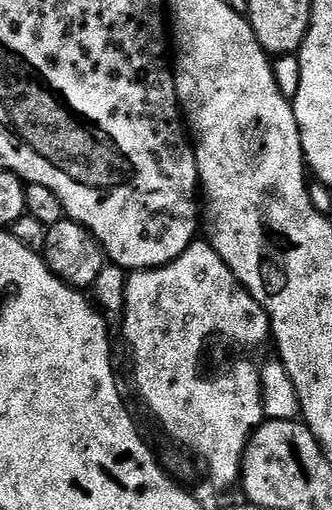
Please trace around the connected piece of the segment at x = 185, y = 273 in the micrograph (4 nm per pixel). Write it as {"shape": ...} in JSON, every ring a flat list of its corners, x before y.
{"shape":[[198,239,189,246,187,251,183,251,183,255,179,255,179,259,161,265,157,269,139,269,128,274,125,282,125,308,121,319,121,333,125,336,125,345,129,348,130,355,133,356,133,385,137,388,137,397,145,404,146,411,157,420,158,427,175,444,182,445,191,456,198,457,205,464,205,473,209,476,209,481,215,488,229,489,232,485,236,486,241,480,241,460,245,454,247,443,253,432,261,426,262,421,266,420,265,404,261,394,261,370,256,364,253,366,249,361,241,361,238,365,231,366,226,373,217,373,214,377,208,377,201,370,201,356,205,353,205,344,212,337,222,337,223,340,230,341,233,345,242,345,245,349,253,349,256,345,263,344,264,341,268,342,271,337,271,330,269,316,266,315,264,307,241,286,239,279,235,279,231,267,227,267,227,263,223,263,223,259,209,245,208,240]]}

